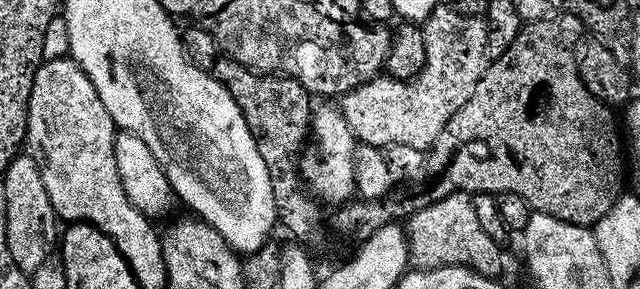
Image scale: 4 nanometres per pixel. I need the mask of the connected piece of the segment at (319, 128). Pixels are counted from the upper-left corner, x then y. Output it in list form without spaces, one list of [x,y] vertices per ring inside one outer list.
[[[331,103],[324,104],[315,109],[310,125],[311,135],[316,136],[316,156],[305,155],[299,161],[300,174],[303,183],[313,196],[319,198],[325,205],[341,206],[349,203],[357,195],[356,187],[356,154],[358,141],[356,135],[350,130],[343,111],[339,107],[331,108]]]

